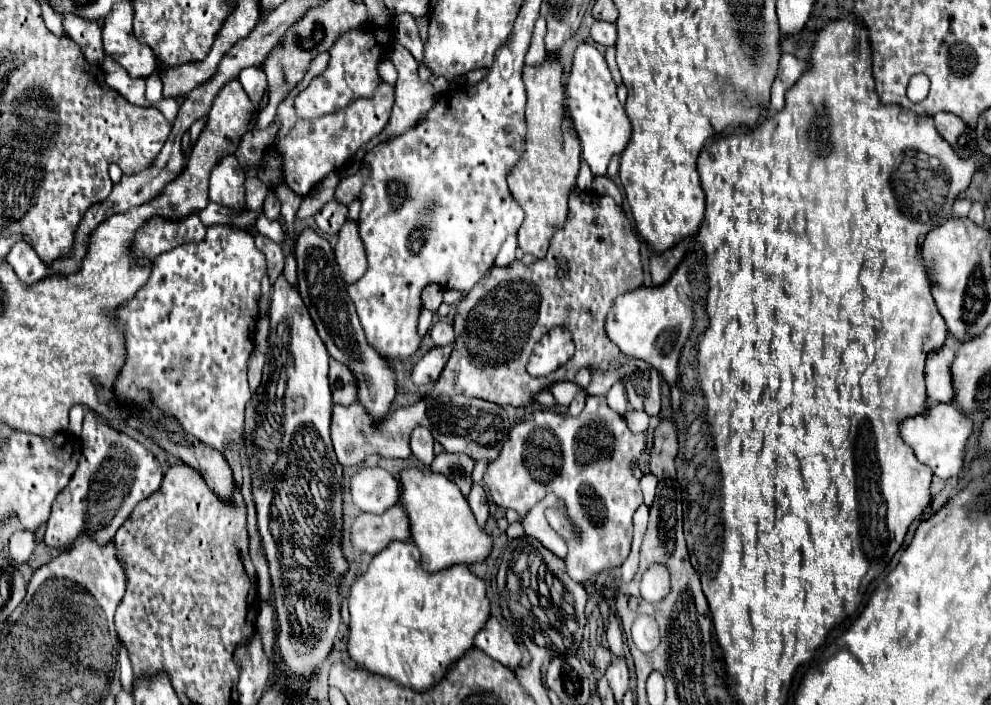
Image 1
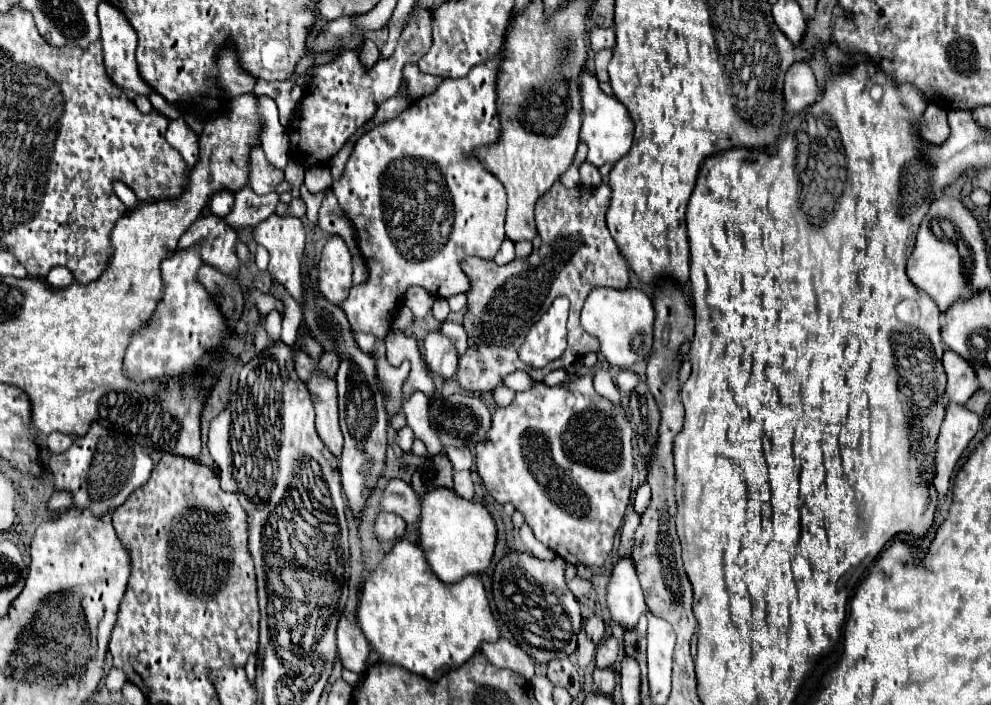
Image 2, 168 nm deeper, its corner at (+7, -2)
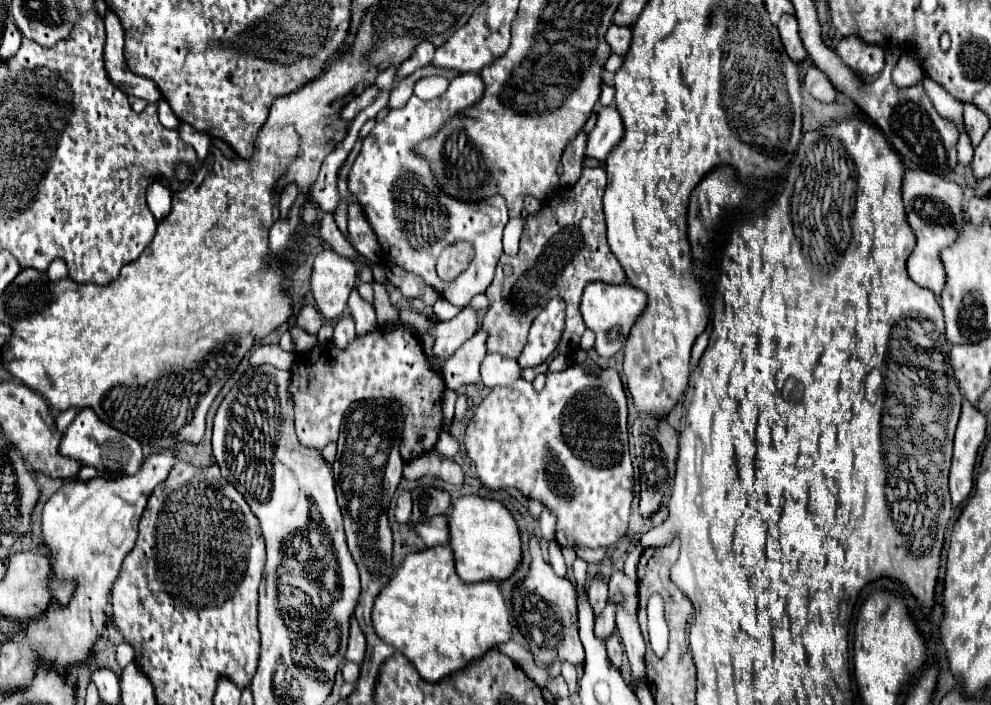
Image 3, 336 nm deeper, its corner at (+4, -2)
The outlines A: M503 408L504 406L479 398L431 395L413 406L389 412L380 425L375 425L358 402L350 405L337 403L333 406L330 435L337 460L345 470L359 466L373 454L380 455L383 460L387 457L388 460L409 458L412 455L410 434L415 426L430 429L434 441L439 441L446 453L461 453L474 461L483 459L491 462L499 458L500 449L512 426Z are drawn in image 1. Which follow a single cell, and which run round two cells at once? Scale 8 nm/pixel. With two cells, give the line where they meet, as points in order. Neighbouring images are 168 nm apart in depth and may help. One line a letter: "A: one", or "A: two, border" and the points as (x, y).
A: one

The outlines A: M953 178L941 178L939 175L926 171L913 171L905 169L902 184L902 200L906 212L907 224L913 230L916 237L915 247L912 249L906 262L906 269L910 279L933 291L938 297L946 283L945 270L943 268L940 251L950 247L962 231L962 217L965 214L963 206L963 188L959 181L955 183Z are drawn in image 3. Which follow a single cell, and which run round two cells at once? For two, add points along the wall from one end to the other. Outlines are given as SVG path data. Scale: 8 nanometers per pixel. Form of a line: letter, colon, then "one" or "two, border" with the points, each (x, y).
A: one

